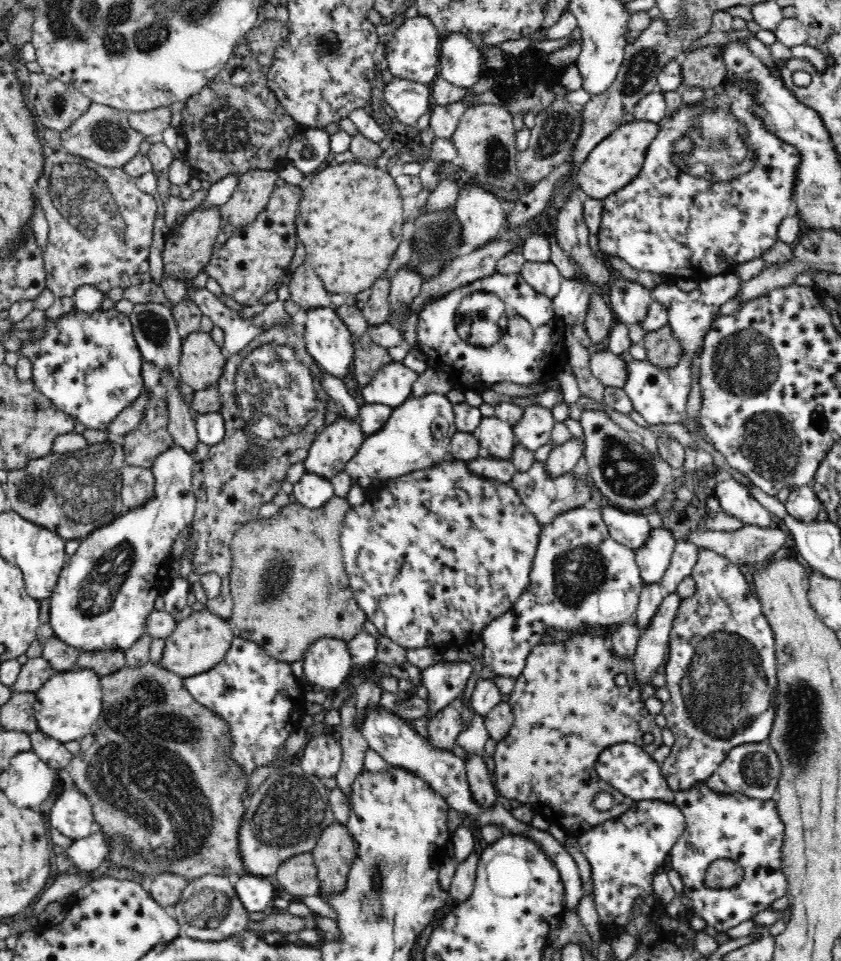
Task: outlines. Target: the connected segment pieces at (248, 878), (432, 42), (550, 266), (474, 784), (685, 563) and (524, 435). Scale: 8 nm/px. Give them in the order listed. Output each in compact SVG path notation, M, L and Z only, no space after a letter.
M244 874L235 890L248 913L263 912L274 901L274 884L269 877Z
M417 15L405 19L386 42L387 66L396 79L408 79L415 83L432 85L433 80L439 76L441 44L439 32L428 17Z
M526 261L519 273L536 292L548 298L553 299L560 290L561 274L551 261L546 263Z
M467 752L464 765L466 765L469 789L475 803L482 808L494 806L501 799L501 796L497 792L497 788L492 784L492 780L490 780L489 771L486 769L482 756Z
M678 541L670 560L670 564L661 578L661 584L670 593L675 593L682 580L691 574L698 560L698 546L686 541Z
M532 404L524 408L522 420L513 427L513 432L518 443L535 453L551 440L556 424L551 410L540 404Z

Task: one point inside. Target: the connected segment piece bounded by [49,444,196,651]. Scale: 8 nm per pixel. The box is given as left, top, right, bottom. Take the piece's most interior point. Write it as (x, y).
(104, 593)

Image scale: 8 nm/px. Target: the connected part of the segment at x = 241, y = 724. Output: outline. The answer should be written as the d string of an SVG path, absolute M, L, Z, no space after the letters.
M235 636L224 660L208 672L183 679L194 700L227 722L231 747L227 755L245 776L276 760L283 760L284 746L306 716L306 691L292 672L291 663L272 658L263 647Z

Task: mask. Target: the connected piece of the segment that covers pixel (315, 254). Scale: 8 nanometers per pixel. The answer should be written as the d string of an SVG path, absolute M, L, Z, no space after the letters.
M359 161L327 164L310 180L299 202L298 222L295 223L296 234L305 246L306 262L314 269L326 290L330 293L358 294L370 289L388 268L390 258L394 256L398 244L402 242L402 209L400 190L388 170L375 166L374 163L363 164Z

